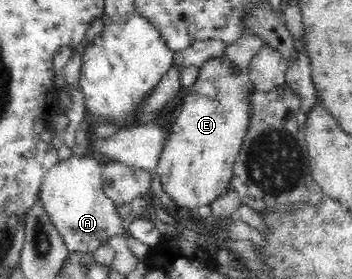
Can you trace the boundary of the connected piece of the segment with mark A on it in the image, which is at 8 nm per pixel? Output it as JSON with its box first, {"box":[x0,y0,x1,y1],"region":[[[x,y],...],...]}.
{"box":[39,152,124,254],"region":[[[66,152],[63,160],[47,171],[41,185],[39,198],[44,211],[66,243],[69,254],[94,252],[113,235],[123,236],[124,217],[119,214],[117,204],[103,189],[102,163],[88,154],[79,157]]]}

